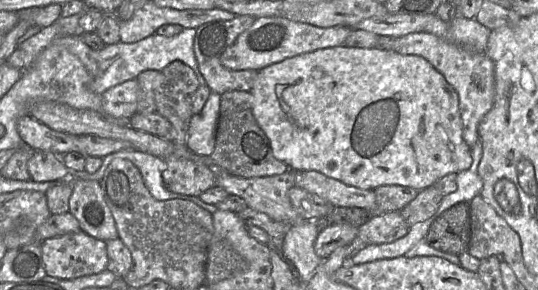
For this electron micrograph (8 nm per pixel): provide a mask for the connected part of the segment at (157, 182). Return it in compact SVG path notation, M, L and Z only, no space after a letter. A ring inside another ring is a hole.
M134 149L121 150L103 157L101 167L93 174L79 171L74 174L75 179L100 181L115 158L124 158L132 162L140 171L144 184L150 194L158 201L167 201L170 199L182 199L187 195L173 193L169 191L163 183L162 173L166 169L166 163L163 158L143 153Z

